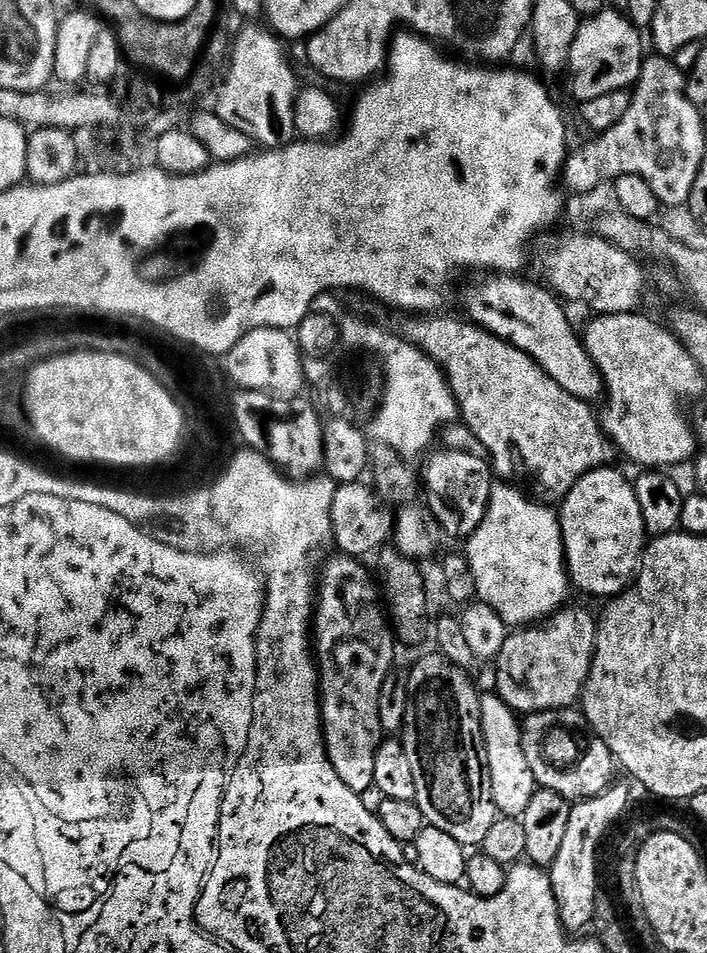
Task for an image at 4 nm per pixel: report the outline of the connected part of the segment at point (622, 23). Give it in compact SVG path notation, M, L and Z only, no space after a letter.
M605 10L600 12L596 16L589 16L583 21L578 30L578 34L574 38L574 46L570 46L570 58L568 59L568 66L566 69L567 75L572 75L572 92L577 96L577 101L583 102L590 98L602 98L602 94L610 94L614 90L622 90L623 88L631 89L635 85L636 81L640 79L640 71L644 65L646 59L646 51L644 52L644 44L646 48L646 40L642 37L641 29L635 28L632 21L628 19L627 15L621 14L616 10Z

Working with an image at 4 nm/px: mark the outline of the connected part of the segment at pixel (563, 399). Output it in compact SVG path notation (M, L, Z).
M420 314L402 329L404 339L410 341L415 348L420 348L435 364L440 365L448 384L452 388L452 393L456 399L456 406L459 415L462 417L463 423L468 429L477 436L478 442L485 447L487 455L490 457L490 463L494 469L495 475L500 478L515 478L517 481L529 480L532 483L530 492L537 501L543 502L549 506L556 506L563 501L564 496L570 491L580 479L586 474L590 474L596 468L602 468L613 463L612 459L617 459L618 453L604 433L601 421L592 413L593 405L591 403L574 398L570 394L566 394L566 390L562 390L562 386L558 386L558 382L554 382L554 378L550 378L550 374L546 374L532 359L529 358L522 350L515 348L513 344L507 344L502 338L498 338L493 332L487 332L480 325L469 322L467 319L455 320L452 316L444 316L445 314Z

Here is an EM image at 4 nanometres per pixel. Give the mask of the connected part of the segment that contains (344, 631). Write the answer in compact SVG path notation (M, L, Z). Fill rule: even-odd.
M334 556L328 565L323 565L318 576L311 637L320 674L320 718L324 721L324 745L328 751L328 761L330 766L334 766L334 774L338 774L338 778L342 778L350 790L360 793L374 784L374 758L378 758L380 743L386 738L384 720L380 717L380 691L392 672L398 641L373 569L371 572L364 565L367 563L355 556Z

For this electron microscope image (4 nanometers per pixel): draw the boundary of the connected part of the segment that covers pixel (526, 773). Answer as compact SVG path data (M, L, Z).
M485 691L480 697L482 714L482 734L486 742L486 762L490 774L492 800L501 817L520 818L534 796L538 785L534 770L526 763L526 754L522 751L522 724L517 713L495 691Z

